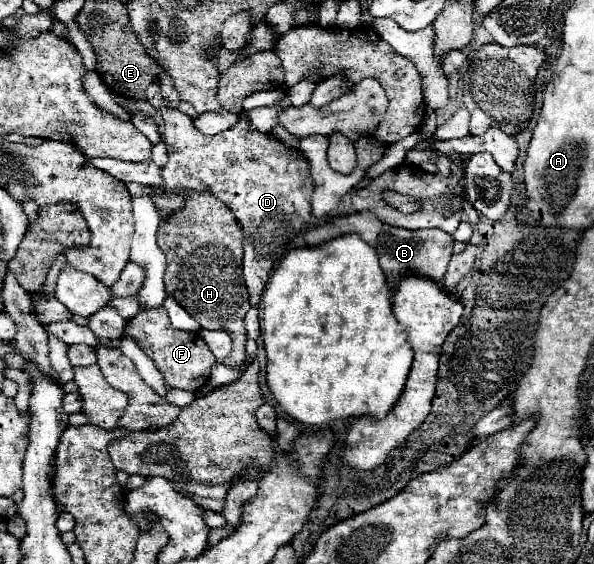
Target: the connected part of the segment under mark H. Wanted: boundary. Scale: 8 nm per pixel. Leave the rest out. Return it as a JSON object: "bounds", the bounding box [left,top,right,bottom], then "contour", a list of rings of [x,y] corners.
{"bounds":[158,192,250,366],"contour":[[[210,192],[186,194],[184,206],[178,212],[160,218],[158,246],[168,258],[164,274],[166,292],[172,294],[204,330],[224,330],[232,338],[232,358],[224,360],[228,366],[242,364],[246,344],[244,314],[250,302],[242,278],[242,244],[242,226],[224,202]]]}

